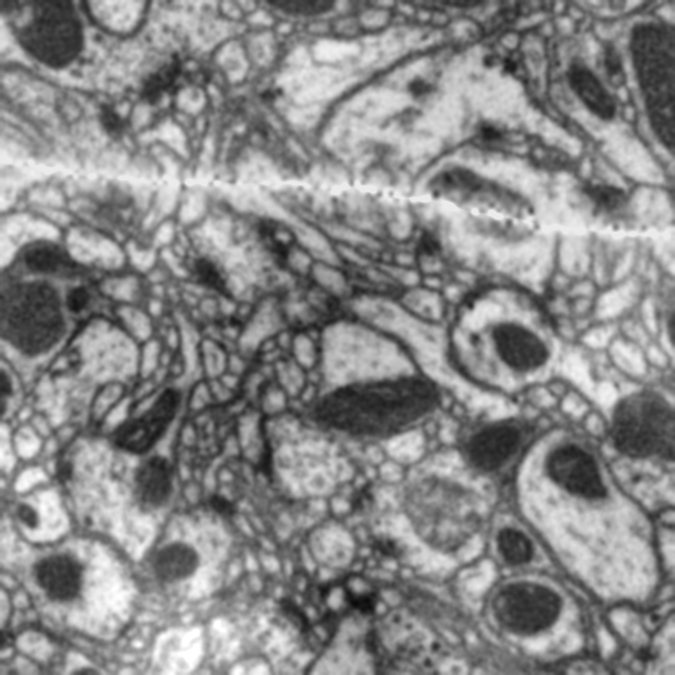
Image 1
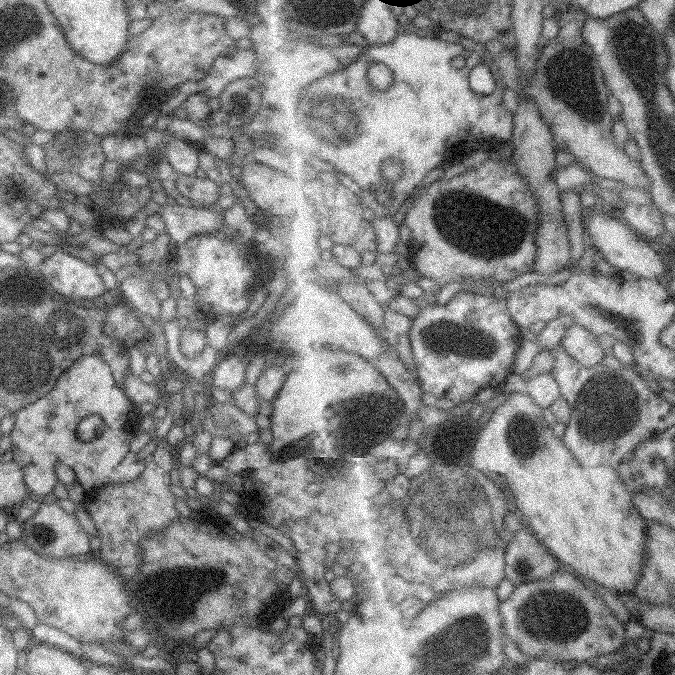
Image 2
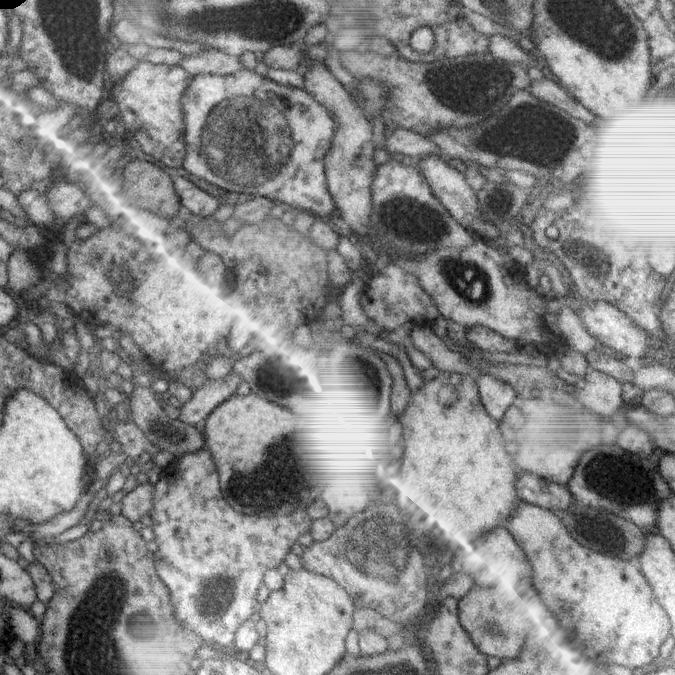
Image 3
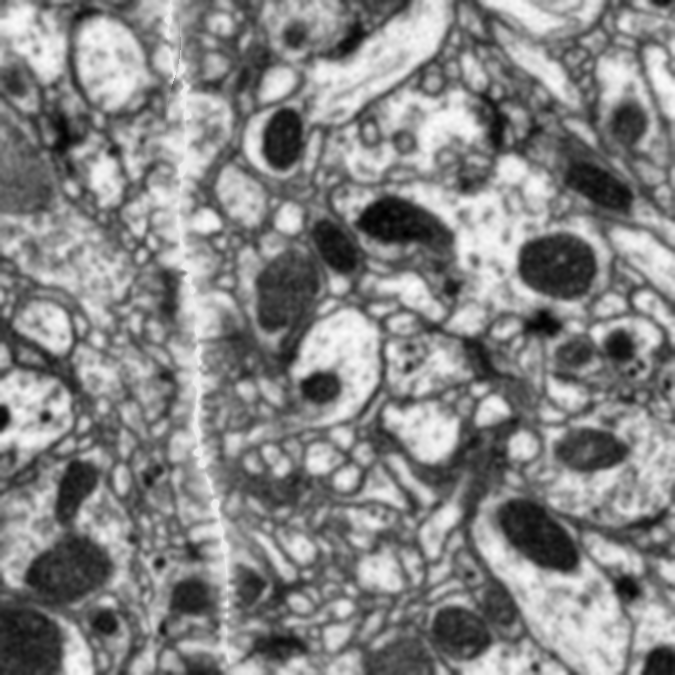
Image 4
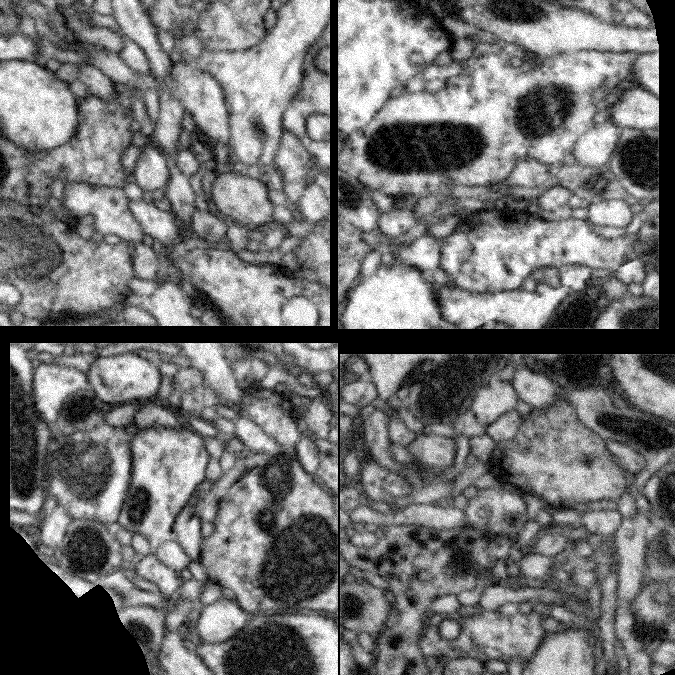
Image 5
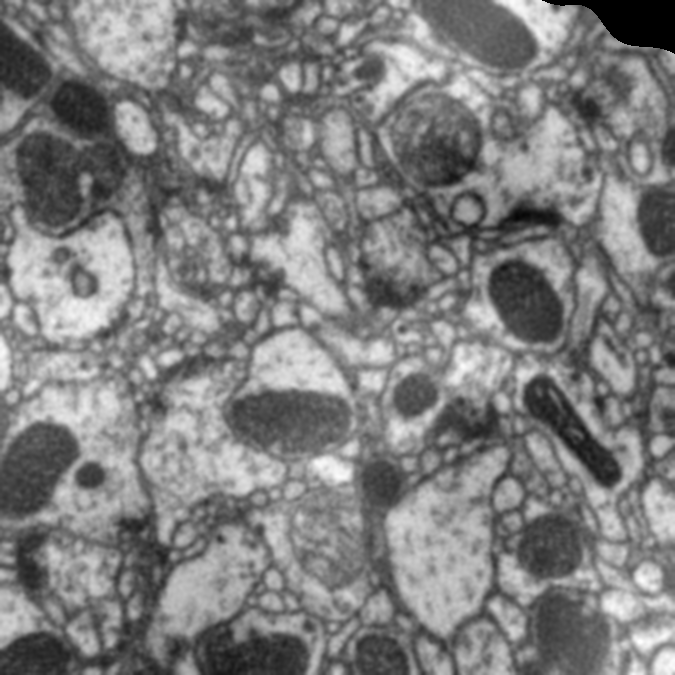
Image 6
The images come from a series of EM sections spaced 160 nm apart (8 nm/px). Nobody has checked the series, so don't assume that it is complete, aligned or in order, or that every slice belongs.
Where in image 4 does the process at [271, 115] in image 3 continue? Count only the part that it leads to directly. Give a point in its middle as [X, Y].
[458, 120]

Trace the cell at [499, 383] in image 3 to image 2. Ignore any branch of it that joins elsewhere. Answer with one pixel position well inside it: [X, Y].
[544, 391]

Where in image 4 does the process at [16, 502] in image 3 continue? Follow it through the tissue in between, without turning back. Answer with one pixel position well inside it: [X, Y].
[29, 411]

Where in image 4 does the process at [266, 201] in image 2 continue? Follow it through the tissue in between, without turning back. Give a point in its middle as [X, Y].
[241, 195]

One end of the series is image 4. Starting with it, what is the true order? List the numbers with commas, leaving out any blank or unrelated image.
4, 5, 1, 2, 6, 3

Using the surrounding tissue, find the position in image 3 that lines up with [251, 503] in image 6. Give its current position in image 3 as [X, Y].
[300, 560]

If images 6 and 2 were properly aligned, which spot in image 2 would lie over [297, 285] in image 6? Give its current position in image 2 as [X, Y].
[274, 336]

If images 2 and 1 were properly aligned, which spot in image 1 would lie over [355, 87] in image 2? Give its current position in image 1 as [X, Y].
[356, 76]

